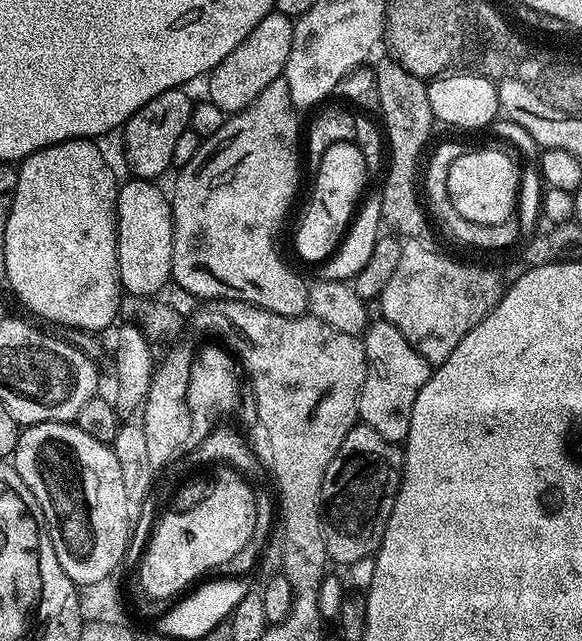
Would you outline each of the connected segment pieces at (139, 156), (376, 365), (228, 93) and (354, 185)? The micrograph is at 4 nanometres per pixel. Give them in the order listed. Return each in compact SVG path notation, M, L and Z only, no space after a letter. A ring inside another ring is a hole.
M171 88L158 94L158 98L146 102L146 106L135 112L124 125L124 156L132 167L133 177L160 178L156 176L173 167L174 146L182 133L189 131L192 123L194 100L186 93L184 88Z
M387 318L373 319L364 329L362 339L368 365L366 366L366 382L362 382L362 394L358 398L359 419L366 426L378 430L378 434L382 434L382 438L386 438L391 444L399 445L408 439L414 398L418 398L422 386L426 386L426 382L432 376L433 365L428 364L426 358L422 358L422 354L414 350L412 343L403 336L402 330L398 330L398 326L394 326Z
M273 10L266 14L266 18L262 18L262 22L258 22L243 42L230 50L230 54L226 54L226 58L222 58L219 66L207 77L207 99L210 103L221 108L225 114L235 114L250 106L250 102L254 102L254 98L270 86L270 82L281 79L294 42L293 23L293 17L281 12Z
M350 140L330 146L330 150L322 154L322 162L315 165L314 172L316 185L312 188L312 201L296 232L296 252L302 259L319 265L339 248L340 241L344 239L344 233L365 195L364 180L369 179L369 174L360 145Z

